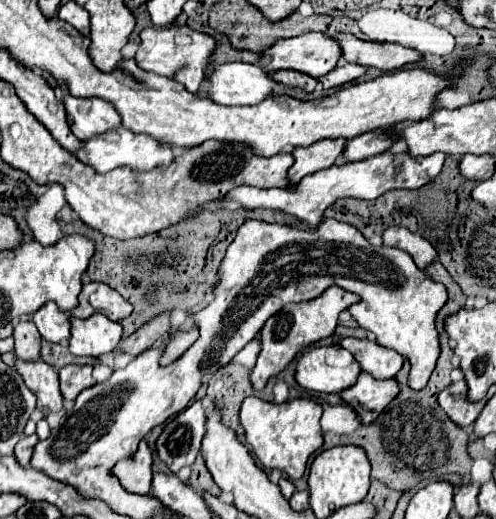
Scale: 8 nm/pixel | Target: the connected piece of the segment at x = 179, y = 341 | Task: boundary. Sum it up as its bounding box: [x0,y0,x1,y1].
[162,328,198,364]

